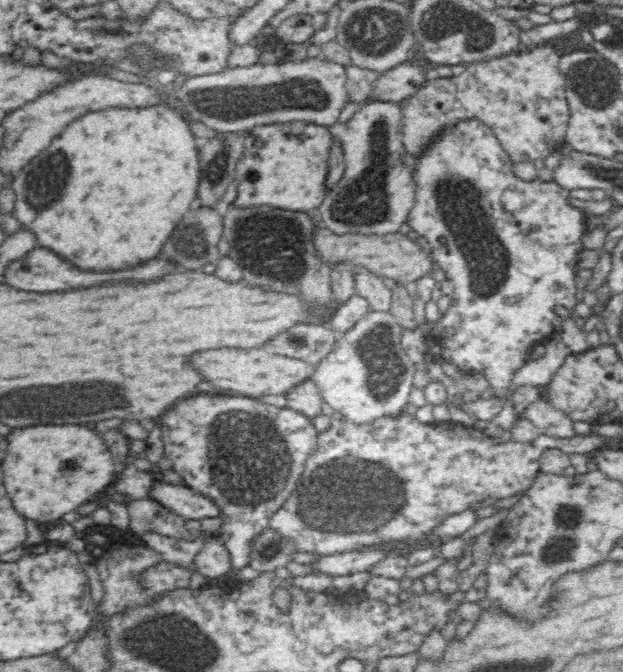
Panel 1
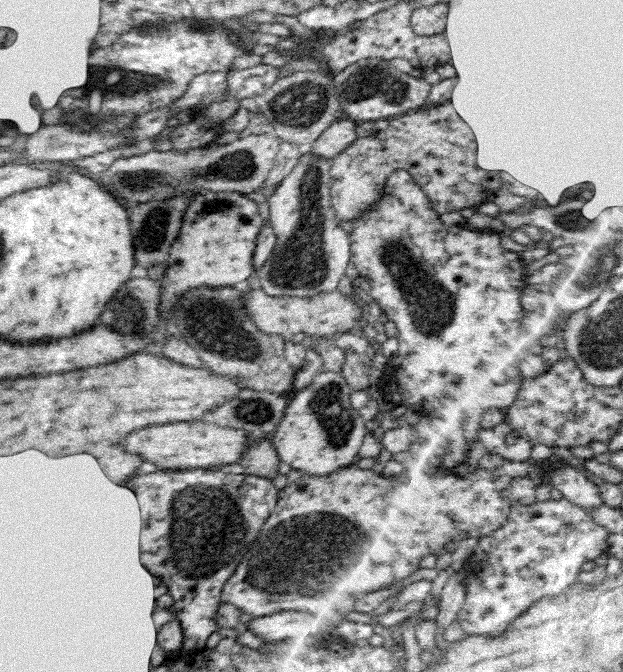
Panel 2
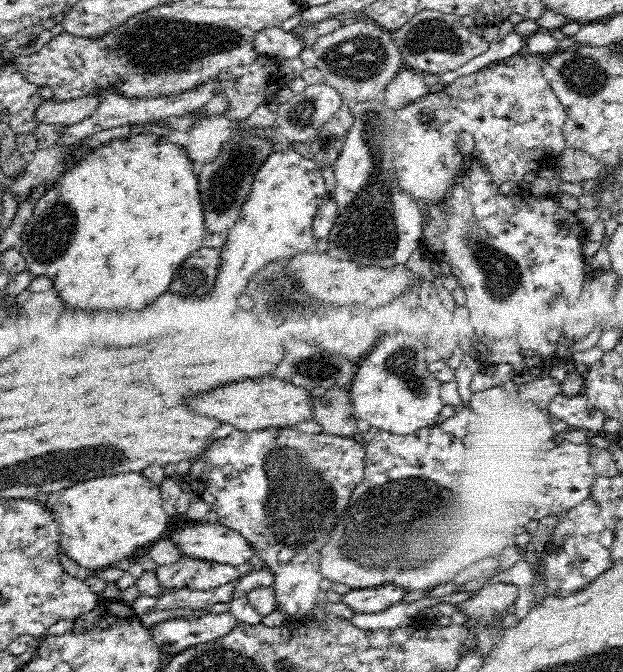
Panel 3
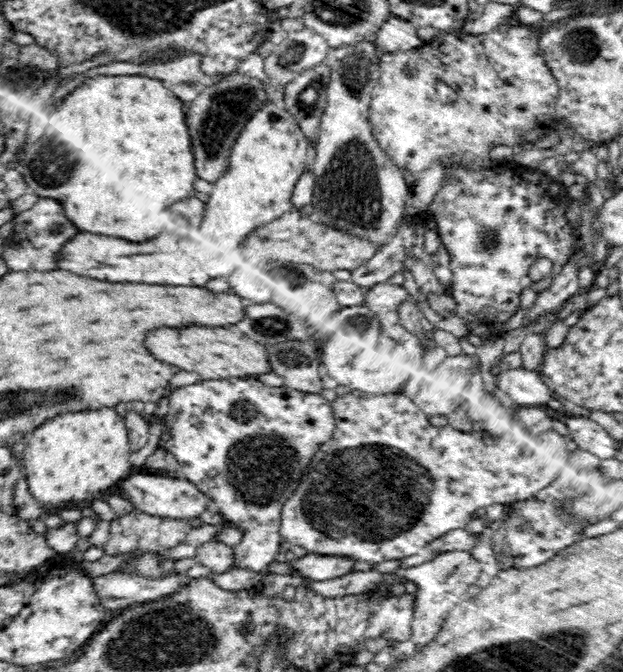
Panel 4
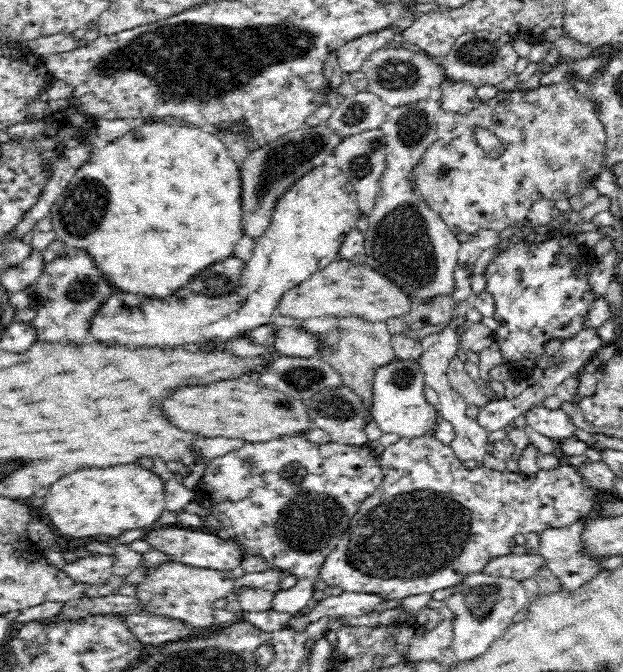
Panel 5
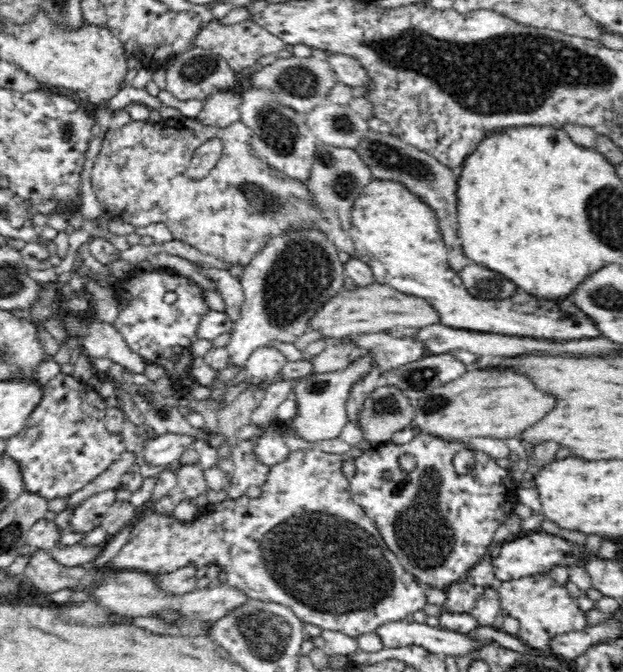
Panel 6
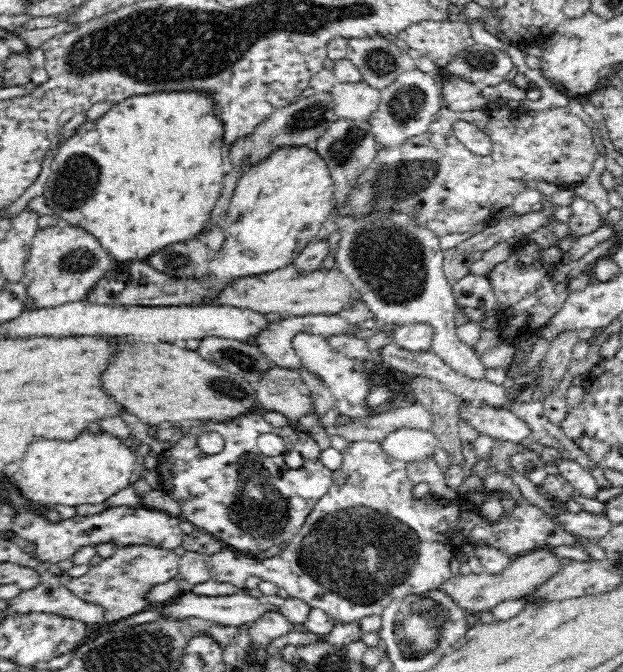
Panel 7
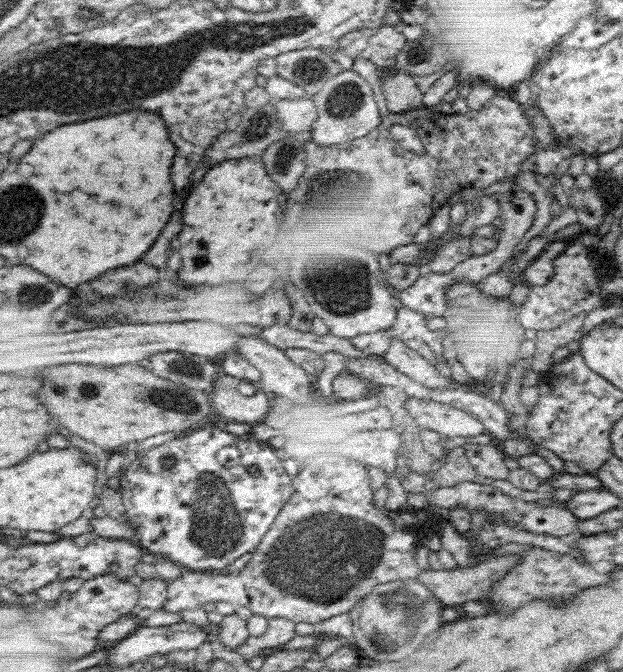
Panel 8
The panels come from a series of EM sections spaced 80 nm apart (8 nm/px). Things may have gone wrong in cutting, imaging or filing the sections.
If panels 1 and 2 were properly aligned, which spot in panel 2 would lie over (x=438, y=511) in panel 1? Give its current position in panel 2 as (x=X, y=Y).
(x=407, y=548)

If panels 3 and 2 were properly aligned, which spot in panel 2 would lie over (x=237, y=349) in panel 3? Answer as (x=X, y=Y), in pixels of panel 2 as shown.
(x=155, y=391)

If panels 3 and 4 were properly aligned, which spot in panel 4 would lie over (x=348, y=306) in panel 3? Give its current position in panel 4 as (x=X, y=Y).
(x=328, y=264)

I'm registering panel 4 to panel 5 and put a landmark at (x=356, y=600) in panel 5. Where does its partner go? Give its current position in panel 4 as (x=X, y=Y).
(x=315, y=566)

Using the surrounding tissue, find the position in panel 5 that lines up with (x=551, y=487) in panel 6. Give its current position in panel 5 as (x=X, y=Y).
(x=154, y=488)

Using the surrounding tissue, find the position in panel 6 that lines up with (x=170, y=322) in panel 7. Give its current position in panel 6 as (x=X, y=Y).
(x=497, y=343)

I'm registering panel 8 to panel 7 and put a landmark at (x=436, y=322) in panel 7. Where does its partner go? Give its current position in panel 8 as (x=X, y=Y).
(x=384, y=331)

